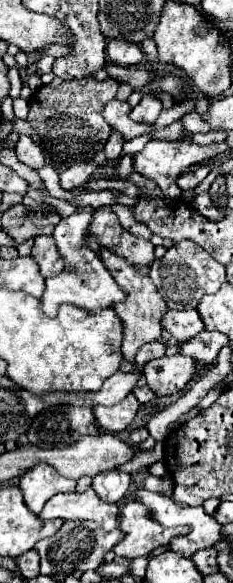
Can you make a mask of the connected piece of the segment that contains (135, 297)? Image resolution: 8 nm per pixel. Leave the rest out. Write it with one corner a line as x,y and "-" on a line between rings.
101,249
101,261
103,265
109,269
109,273
113,275
117,287
127,295
123,303
117,303
113,305
115,313
121,317
123,325
125,325
125,337
123,337
123,359
133,363
135,365
135,353
141,345
145,343
151,343
151,341
157,341
163,333
163,327
161,327
161,319
165,315
165,301
163,297
157,293
153,281
147,277
147,275
139,275
135,271
133,265
129,265
123,257
117,257
115,253
111,253
109,249

